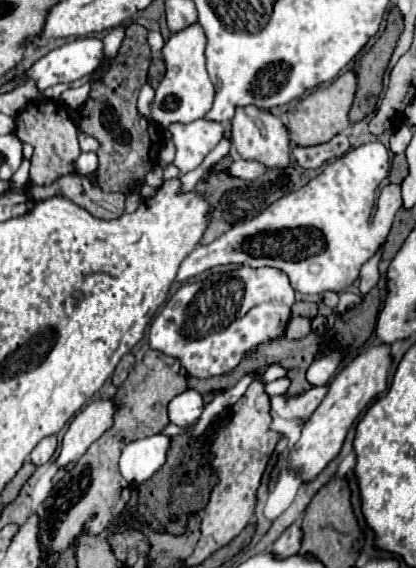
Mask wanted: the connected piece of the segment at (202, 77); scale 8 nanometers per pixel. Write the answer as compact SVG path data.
M196 22L176 34L170 36L166 46L162 48L162 56L166 60L166 76L162 78L160 86L154 92L154 100L150 104L152 120L166 128L174 122L190 124L194 120L204 118L204 114L212 108L214 102L214 84L206 72L206 36L202 32L202 26Z

